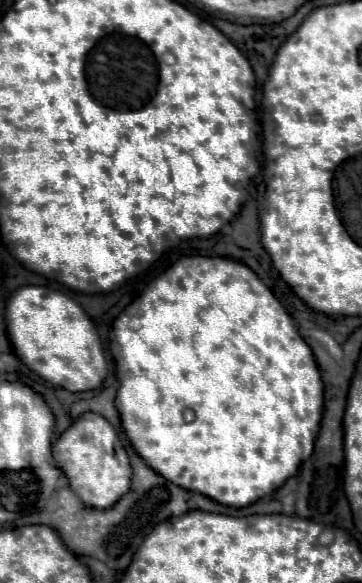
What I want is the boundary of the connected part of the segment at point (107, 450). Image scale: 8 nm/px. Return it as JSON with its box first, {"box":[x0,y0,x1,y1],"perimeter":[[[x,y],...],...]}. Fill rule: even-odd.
{"box":[52,412,132,510],"perimeter":[[[94,412],[82,414],[62,434],[62,438],[56,442],[52,454],[54,454],[54,462],[66,474],[72,492],[82,500],[84,506],[100,508],[100,510],[110,508],[130,488],[132,468],[130,468],[128,454],[116,434],[116,430],[112,428],[112,424]]]}

